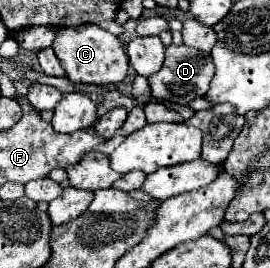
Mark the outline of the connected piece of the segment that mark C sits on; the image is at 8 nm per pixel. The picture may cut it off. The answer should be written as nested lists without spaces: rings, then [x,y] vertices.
[[[83,23],[75,27],[59,27],[57,37],[53,41],[53,49],[73,83],[87,85],[117,85],[127,77],[129,57],[121,43],[121,39],[113,33],[107,33],[99,25]]]

